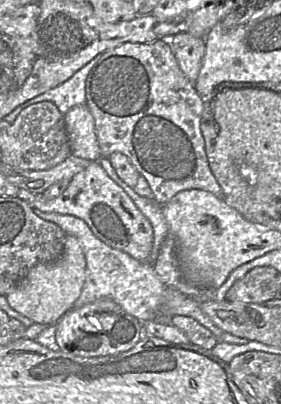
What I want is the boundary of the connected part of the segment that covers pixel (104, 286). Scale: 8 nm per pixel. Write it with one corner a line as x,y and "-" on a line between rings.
34,209
34,212
41,219
58,225
67,235
75,236
82,245
86,257
86,281
79,298
74,303
74,308
80,308
100,299
110,299
140,321
158,319
161,309
163,316
170,318
176,315
194,318
209,329
219,342
224,331
213,323
192,297
183,294
175,287
166,287
155,273
152,263
139,261
121,250
110,247
97,238
83,220
75,216
42,212
38,209

